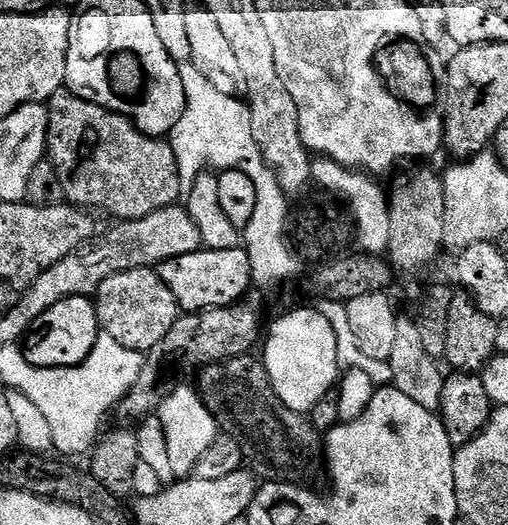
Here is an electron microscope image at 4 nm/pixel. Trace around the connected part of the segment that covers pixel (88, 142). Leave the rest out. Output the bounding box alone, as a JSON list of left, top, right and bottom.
[46,91,181,222]

